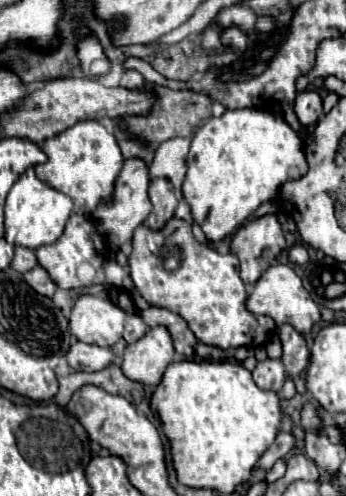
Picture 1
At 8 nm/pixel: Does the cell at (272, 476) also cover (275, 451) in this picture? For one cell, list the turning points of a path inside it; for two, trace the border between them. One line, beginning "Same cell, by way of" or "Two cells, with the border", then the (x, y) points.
Two cells, with the border (268, 471), (272, 469), (272, 466), (274, 466), (274, 464), (279, 459), (287, 459)

